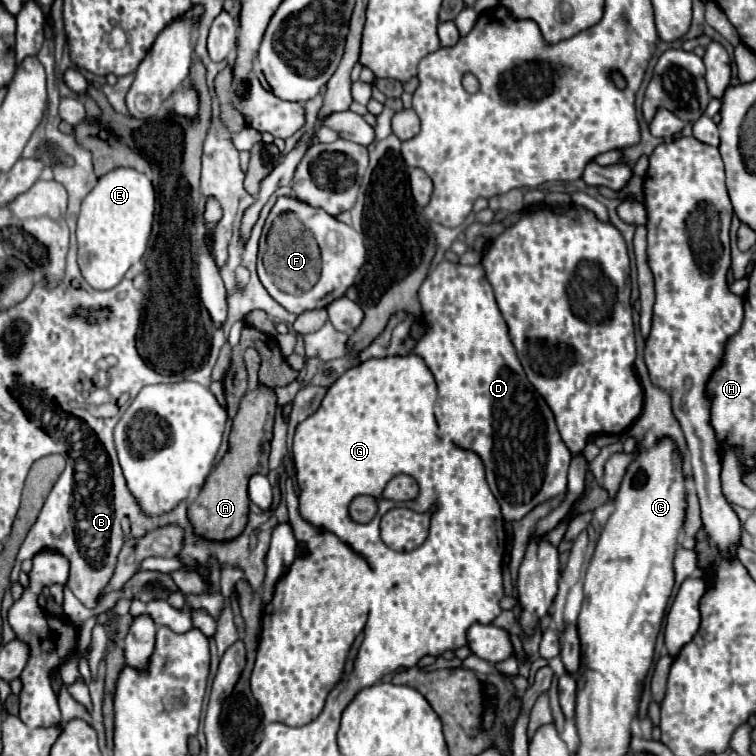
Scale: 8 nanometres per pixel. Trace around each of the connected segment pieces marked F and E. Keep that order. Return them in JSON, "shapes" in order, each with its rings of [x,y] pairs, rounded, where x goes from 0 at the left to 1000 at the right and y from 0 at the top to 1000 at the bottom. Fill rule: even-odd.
{"shapes":[[[[368,261],[354,290],[357,292],[365,290],[365,292],[360,295],[360,303],[354,308],[354,329],[352,329],[349,351],[341,351],[340,362],[347,377],[352,380],[352,385],[357,388],[357,393],[362,398],[368,398],[376,409],[381,409],[384,414],[392,414],[392,417],[410,411],[410,409],[431,406],[442,396],[452,393],[458,388],[458,382],[468,374],[468,366],[474,364],[476,353],[484,345],[484,327],[481,327],[479,308],[468,306],[463,298],[450,295],[431,279],[397,269],[389,261]],[[397,292],[407,303],[413,303],[418,319],[415,319],[413,308],[407,303],[402,303],[402,298],[397,298]],[[418,321],[426,329],[426,361],[423,361],[423,329]],[[421,364],[423,364],[423,372],[421,372]]],[[[159,221],[130,237],[127,247],[108,269],[103,287],[103,351],[124,382],[148,382],[164,361],[188,343],[206,276],[206,255],[198,237],[175,221]]]]}

